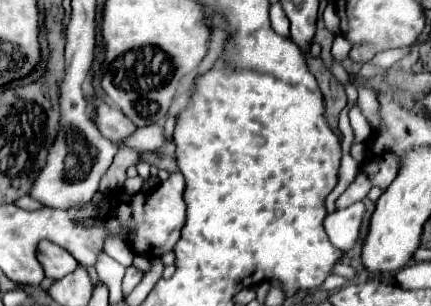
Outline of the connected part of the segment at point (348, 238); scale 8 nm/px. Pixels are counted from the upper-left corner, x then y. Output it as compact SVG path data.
M361 201L349 205L347 209L337 209L335 213L329 213L325 219L325 231L329 235L329 241L341 251L353 249L355 241L361 235L363 213L365 205Z

